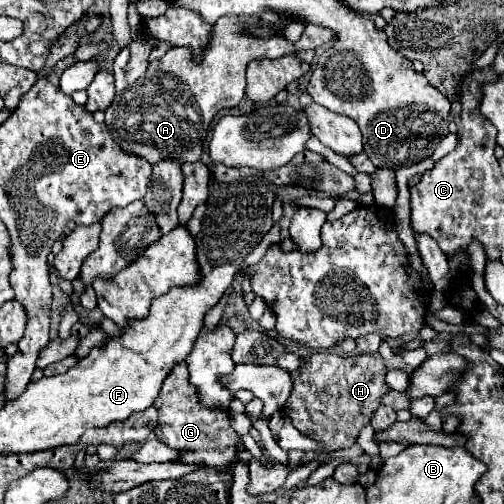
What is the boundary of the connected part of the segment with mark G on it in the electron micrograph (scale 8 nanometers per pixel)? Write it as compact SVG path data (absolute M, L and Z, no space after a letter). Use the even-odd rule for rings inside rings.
M185 362L175 366L175 370L171 370L171 374L165 378L159 398L155 400L153 406L159 410L159 424L155 428L155 436L159 442L163 442L169 448L175 448L179 452L177 462L207 466L207 468L215 468L219 472L229 470L229 466L235 460L237 442L239 442L237 432L231 428L229 410L207 408L199 402L197 390L189 382Z

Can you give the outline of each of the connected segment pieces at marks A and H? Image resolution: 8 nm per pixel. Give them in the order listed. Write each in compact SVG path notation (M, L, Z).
M233 14L221 16L209 34L209 42L203 50L201 64L195 64L195 60L191 60L193 52L189 46L171 48L161 60L153 60L145 76L141 76L133 86L125 88L121 94L117 92L111 106L105 110L105 124L109 126L115 142L119 142L119 146L123 146L123 150L127 150L129 154L145 156L151 164L163 158L175 158L181 164L197 162L201 158L203 142L207 138L207 130L209 130L213 116L219 110L235 108L245 96L245 68L249 62L261 60L261 58L279 58L279 56L295 54L295 52L309 50L309 48L317 50L323 44L331 46L331 42L335 40L335 34L331 34L331 30L323 26L305 26L301 38L295 44L287 42L283 34L271 34L269 38L261 38L261 36L251 34L249 30L249 28L255 28L257 24L259 24L259 18L245 18L245 16L233 16Z
M309 354L301 358L301 366L297 370L291 370L291 394L283 406L283 414L291 418L293 426L303 434L309 436L317 442L323 442L325 448L317 450L317 452L305 452L305 460L301 460L301 464L309 464L309 462L319 462L325 464L327 462L327 454L335 452L335 450L343 450L343 448L351 448L357 442L357 436L361 432L363 426L367 426L375 414L375 410L381 406L381 396L385 392L389 392L389 386L385 382L385 374L387 374L387 366L383 364L383 360L375 354L359 354L353 358L341 358L337 354Z

